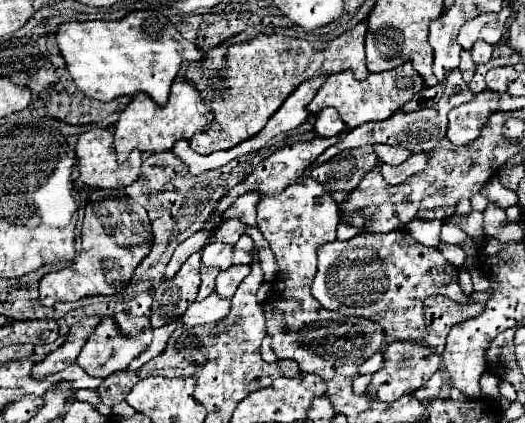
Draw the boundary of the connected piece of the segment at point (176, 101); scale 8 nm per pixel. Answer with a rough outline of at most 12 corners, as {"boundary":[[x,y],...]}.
{"boundary":[[174,80],[158,106],[132,96],[114,124],[122,162],[138,148],[164,152],[212,126],[188,80]]}

